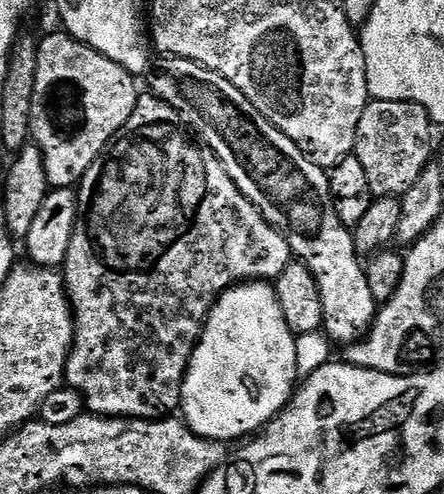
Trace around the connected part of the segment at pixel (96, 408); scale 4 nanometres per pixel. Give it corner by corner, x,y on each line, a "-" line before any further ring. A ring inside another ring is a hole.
141,96
136,100
133,115
125,123
125,127
121,127
114,141
104,149
101,160
93,162
89,167
78,186
77,195
85,204
85,210
73,231
73,239
69,239
67,258
61,266
67,297
71,301
71,312
75,314
75,341
71,345
71,354
67,357
66,384
83,396
88,414
98,414
100,417
162,419
180,408
183,380
191,361
191,353
195,349
195,334
198,333
199,321
206,312
206,304
210,304
211,296
218,289
230,289
248,279
278,278
285,267
292,264
291,242
286,236
283,238
266,221
268,218
256,209
211,209
211,201
207,199
199,205
199,149
195,149
195,145
187,141
187,133
183,133
183,125
179,125
179,121
171,117
171,109
163,109
163,105
155,105
155,101
144,101

